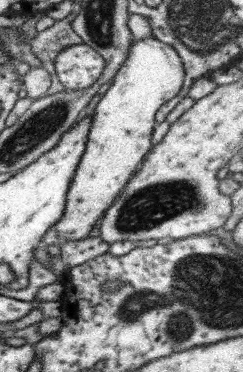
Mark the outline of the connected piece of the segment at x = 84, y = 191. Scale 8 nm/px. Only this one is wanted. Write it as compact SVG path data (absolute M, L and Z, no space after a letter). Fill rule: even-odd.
M153 35L141 41L132 41L126 61L122 63L118 73L113 78L112 85L103 94L98 102L92 122L89 128L89 135L86 141L86 148L81 156L76 174L70 183L67 192L67 203L63 210L63 216L54 224L60 235L68 238L66 241L84 240L92 230L95 222L101 214L115 202L116 196L124 185L130 180L132 174L139 168L138 164L143 162L146 154L150 151L152 132L157 126L155 116L159 109L171 98L175 98L181 91L183 80L186 78L186 70L180 56L174 47L158 41Z

